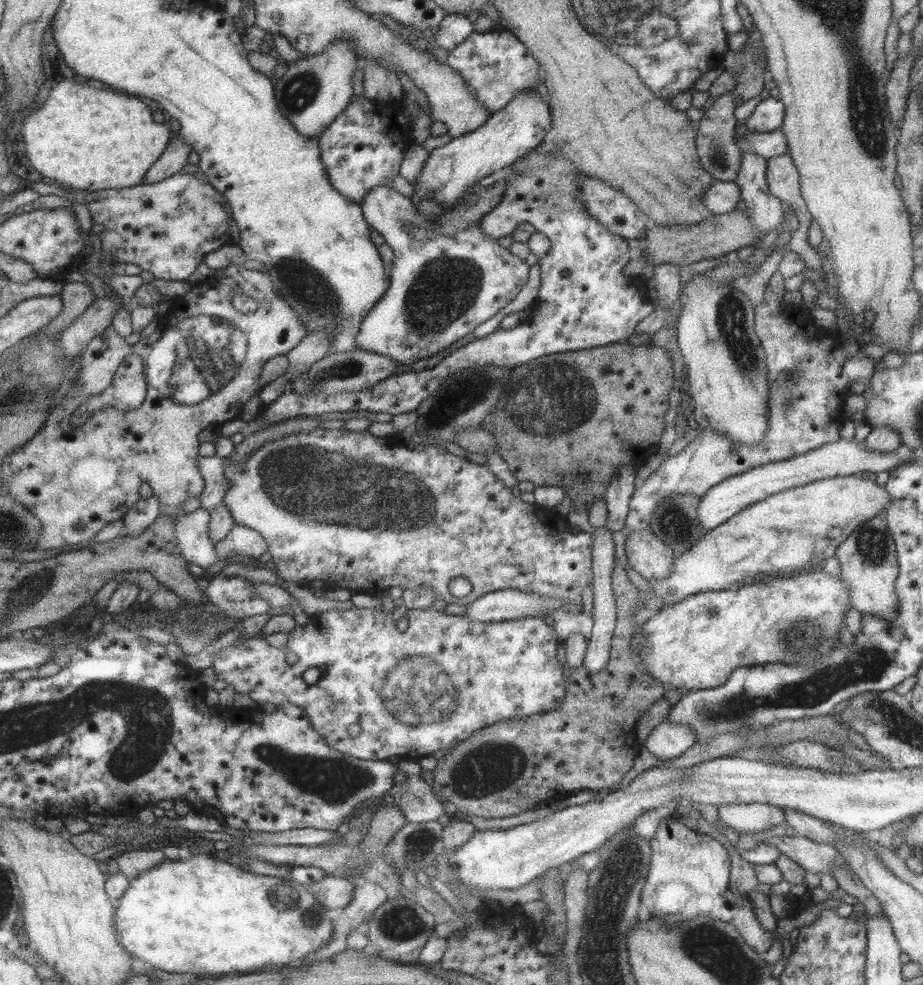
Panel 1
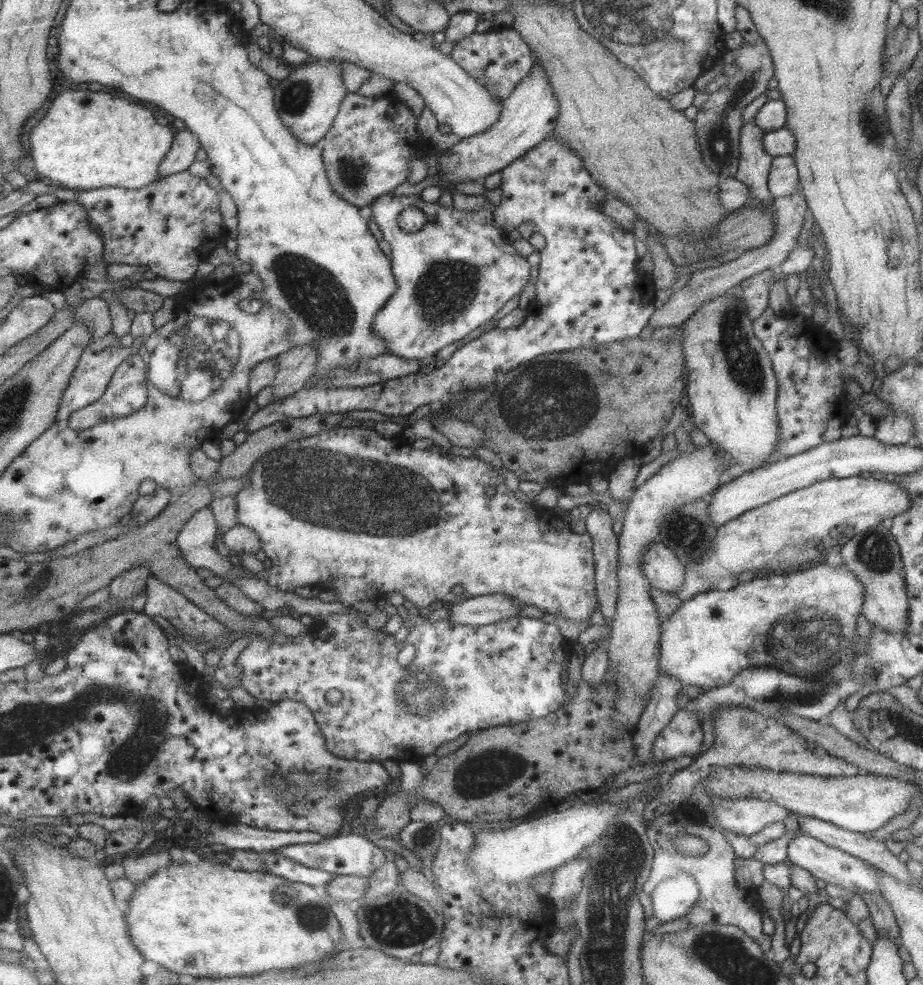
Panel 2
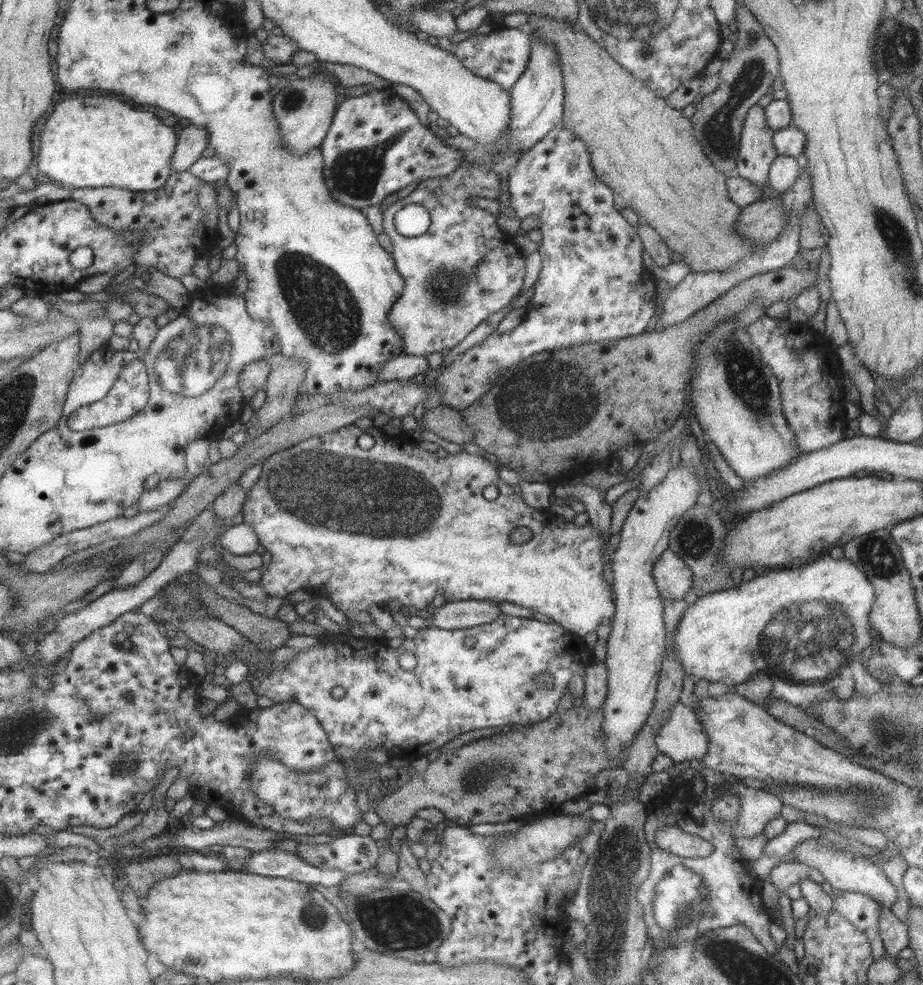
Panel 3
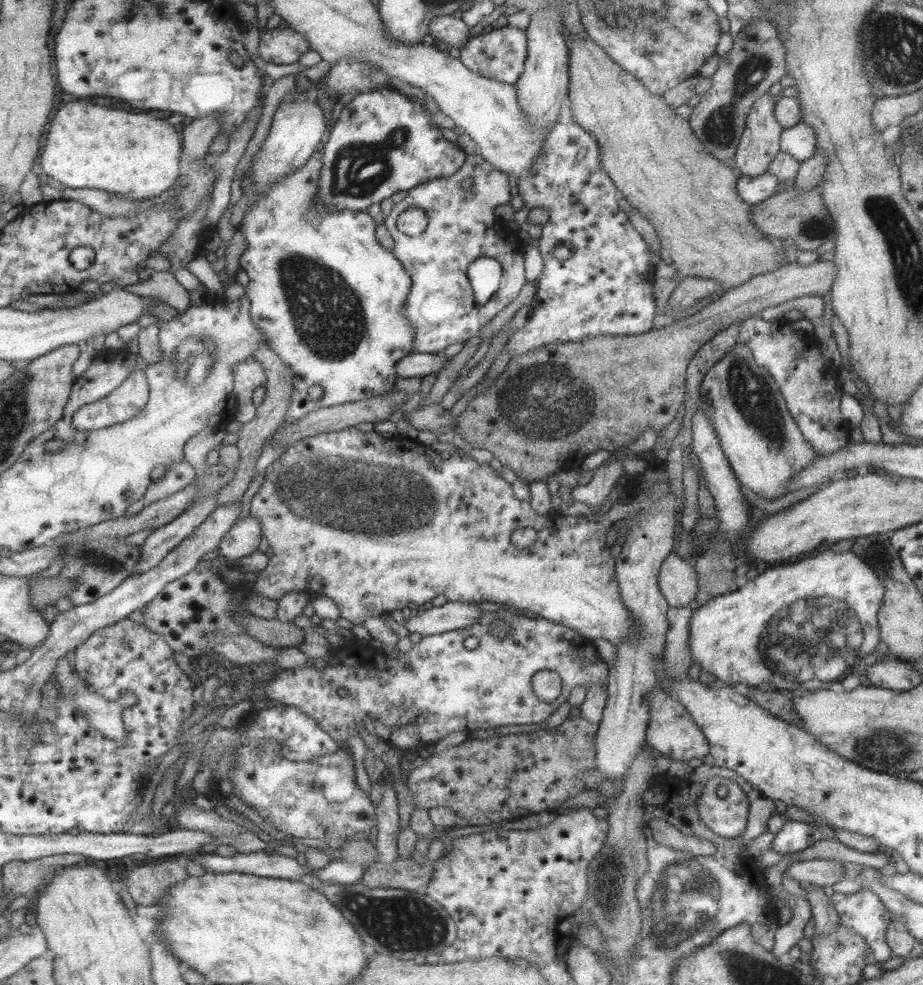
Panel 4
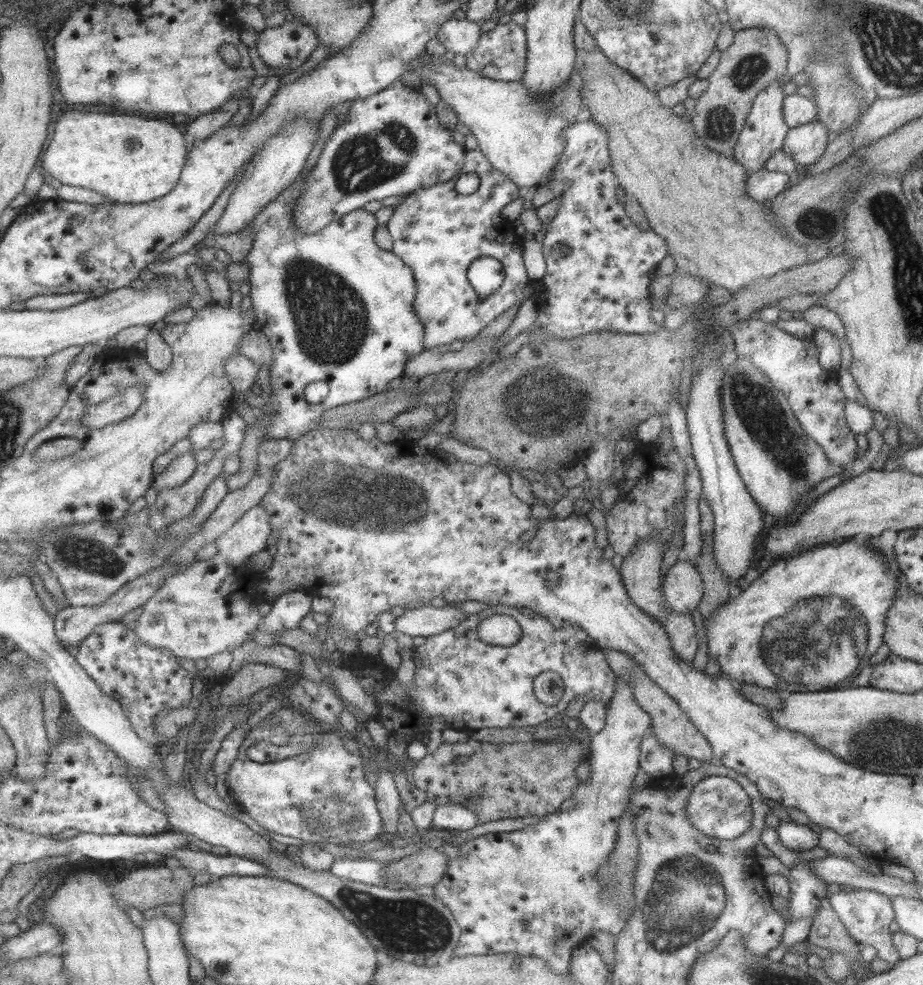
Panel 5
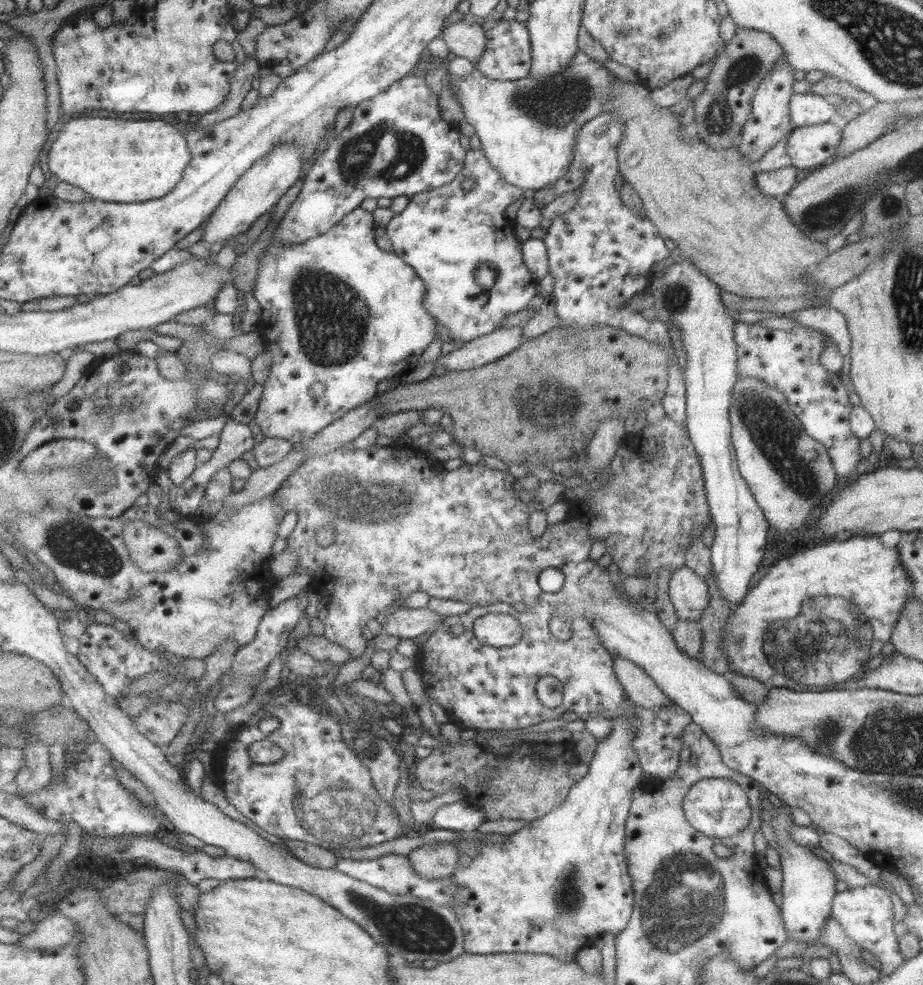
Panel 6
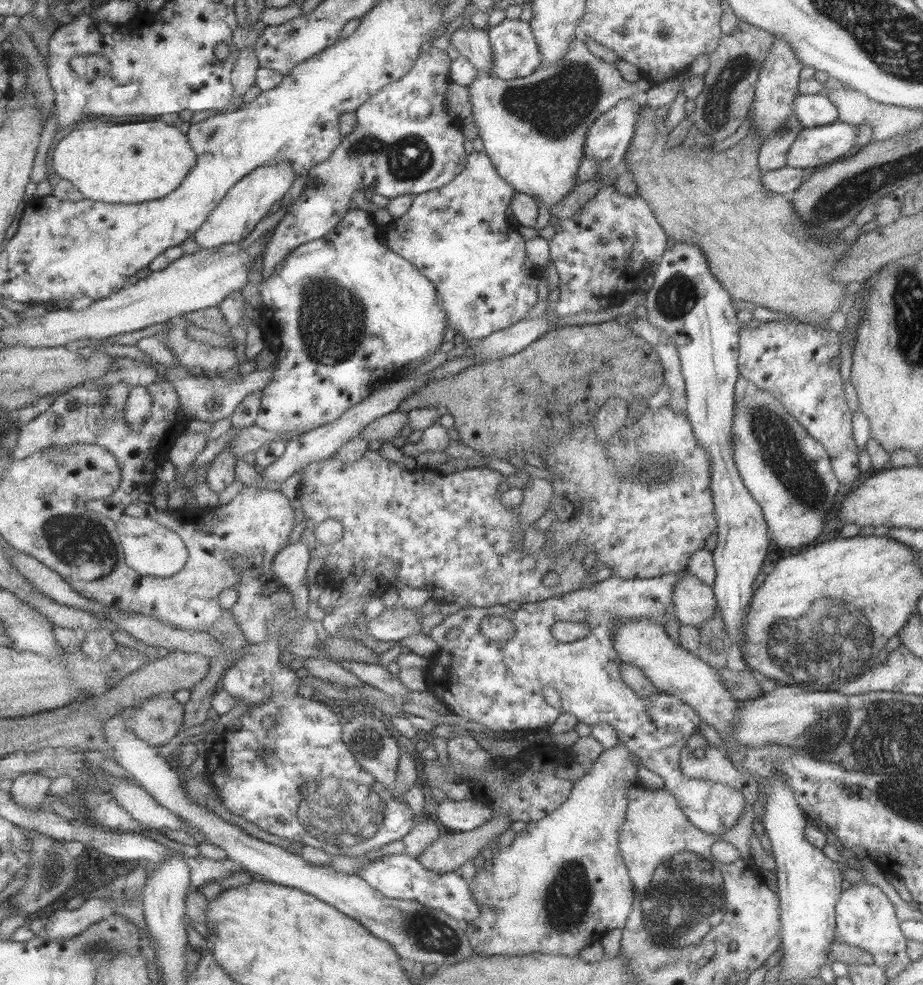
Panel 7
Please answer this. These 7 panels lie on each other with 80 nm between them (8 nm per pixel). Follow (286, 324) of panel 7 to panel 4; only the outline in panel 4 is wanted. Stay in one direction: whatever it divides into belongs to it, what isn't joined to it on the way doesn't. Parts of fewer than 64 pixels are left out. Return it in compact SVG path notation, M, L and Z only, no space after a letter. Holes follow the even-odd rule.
M320 147L310 154L310 157L289 174L271 183L268 189L261 191L254 201L244 210L242 219L236 229L243 235L245 248L239 255L238 264L248 276L247 286L244 288L244 295L248 298L248 313L250 319L265 334L265 340L281 362L285 363L285 368L291 374L291 396L289 396L289 407L285 412L283 423L298 421L301 417L314 412L319 408L337 406L347 402L357 402L381 395L394 387L395 365L407 354L413 353L414 328L409 325L409 321L402 317L400 313L401 305L404 304L409 292L411 281L409 275L403 270L401 263L393 256L392 251L384 249L375 236L375 223L365 211L340 210L325 211L315 213L313 210L314 200L318 192L318 178L322 165ZM319 386L323 389L323 396L315 402L309 398L309 388Z

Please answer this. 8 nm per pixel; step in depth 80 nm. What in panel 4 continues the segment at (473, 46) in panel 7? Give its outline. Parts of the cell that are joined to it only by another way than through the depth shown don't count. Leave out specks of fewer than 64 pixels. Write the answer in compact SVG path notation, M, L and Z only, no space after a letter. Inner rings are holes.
M439 15L429 19L427 32L446 45L460 49L471 37L468 26L459 18L452 15Z

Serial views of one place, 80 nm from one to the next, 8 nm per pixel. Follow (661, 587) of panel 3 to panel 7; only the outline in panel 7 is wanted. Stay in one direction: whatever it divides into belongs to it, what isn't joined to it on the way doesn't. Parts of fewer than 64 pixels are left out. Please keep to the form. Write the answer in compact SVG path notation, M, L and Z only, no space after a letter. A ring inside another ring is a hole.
M685 573L671 588L674 616L681 625L699 626L715 614L716 601L712 587L692 574Z

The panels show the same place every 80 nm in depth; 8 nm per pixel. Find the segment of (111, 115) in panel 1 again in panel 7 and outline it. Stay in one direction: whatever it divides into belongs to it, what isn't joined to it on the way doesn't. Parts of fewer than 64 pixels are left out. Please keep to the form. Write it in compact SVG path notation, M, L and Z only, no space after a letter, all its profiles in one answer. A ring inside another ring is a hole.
M99 120L79 121L59 140L51 154L53 170L59 178L70 181L84 199L111 204L135 204L157 200L175 190L196 161L186 135L165 122L113 124Z

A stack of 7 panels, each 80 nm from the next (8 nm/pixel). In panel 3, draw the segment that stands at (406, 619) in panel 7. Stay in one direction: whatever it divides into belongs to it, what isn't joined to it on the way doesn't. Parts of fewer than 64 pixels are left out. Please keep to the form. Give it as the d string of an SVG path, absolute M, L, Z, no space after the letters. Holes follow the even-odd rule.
M491 600L446 601L440 608L427 610L433 619L426 627L457 630L487 624L502 614L497 604Z

